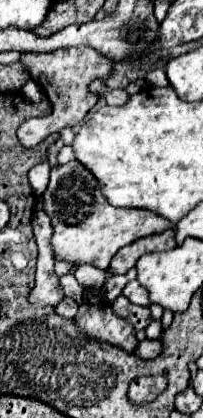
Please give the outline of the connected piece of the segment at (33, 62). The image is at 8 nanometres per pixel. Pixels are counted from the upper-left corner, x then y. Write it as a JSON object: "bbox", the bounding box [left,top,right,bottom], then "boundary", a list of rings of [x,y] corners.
{"bbox":[16,46,112,148],"boundary":[[[70,46],[70,48],[60,48],[54,52],[44,52],[44,54],[22,54],[22,62],[28,66],[30,78],[40,84],[42,92],[48,96],[52,102],[54,112],[46,118],[31,118],[26,120],[18,128],[16,134],[22,146],[34,148],[40,144],[48,134],[60,132],[64,126],[76,126],[78,122],[84,120],[88,110],[98,102],[98,94],[90,92],[88,86],[92,80],[106,80],[112,74],[112,62],[108,60],[106,66],[106,56],[90,46]]]}

